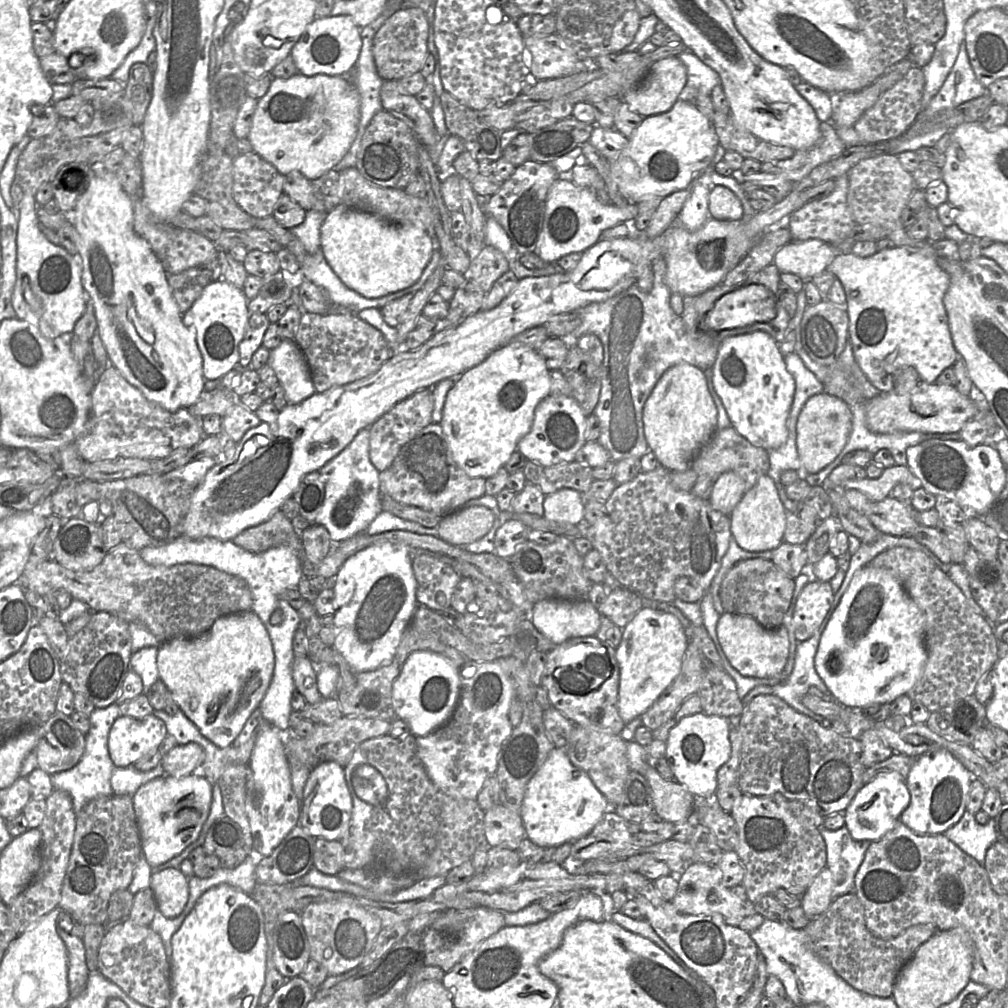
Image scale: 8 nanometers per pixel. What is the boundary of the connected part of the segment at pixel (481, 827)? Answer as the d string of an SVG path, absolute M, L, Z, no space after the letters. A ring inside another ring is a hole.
M379 736L362 742L344 766L345 781L353 809L349 831L340 839L345 869L368 869L377 873L408 876L415 882L446 876L454 867L471 860L477 849L490 848L485 837L485 811L476 800L449 796L429 778L416 754L416 736Z

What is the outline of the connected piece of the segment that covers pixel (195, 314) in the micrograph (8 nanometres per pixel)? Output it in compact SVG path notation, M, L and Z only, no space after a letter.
M223 279L212 281L191 308L182 316L185 326L193 328L203 359L206 380L217 380L238 367L240 343L245 335L250 311L243 291Z

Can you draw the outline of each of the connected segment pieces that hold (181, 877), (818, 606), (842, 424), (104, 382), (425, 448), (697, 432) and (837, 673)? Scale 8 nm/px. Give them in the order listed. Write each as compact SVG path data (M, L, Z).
M166 868L152 875L149 887L157 909L166 918L175 918L184 910L189 899L188 878L179 868Z
M809 581L799 594L793 613L798 642L809 639L819 628L834 599L829 581Z
M825 392L811 396L797 420L797 450L806 473L817 473L833 462L848 442L852 430L852 412L842 399Z
M109 365L99 372L92 393L91 413L75 442L81 458L87 462L115 458L156 460L178 448L192 448L200 443L206 436L201 419L193 416L188 408L170 412L151 402Z
M430 423L415 437L401 447L392 464L379 474L381 501L385 493L395 501L409 506L415 506L438 516L444 516L461 509L467 501L486 494L486 479L471 478L460 469L453 460L444 431L439 423Z
M679 363L666 370L651 391L643 410L644 435L659 464L671 471L685 471L717 430L717 407L708 387L704 370Z
M866 565L857 570L821 635L814 657L815 670L831 694L835 697L835 701L851 708L860 708L870 703L891 704L898 697L907 695L908 691L916 684L922 674L926 661L927 649L925 645L924 618L900 582L885 569Z

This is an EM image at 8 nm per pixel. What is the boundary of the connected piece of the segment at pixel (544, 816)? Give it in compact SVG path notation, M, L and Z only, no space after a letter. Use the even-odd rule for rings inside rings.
M554 748L526 786L520 817L526 837L543 848L587 835L607 813L608 802L590 777L570 762L564 748Z

